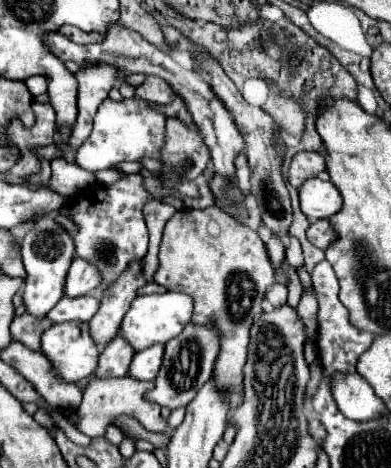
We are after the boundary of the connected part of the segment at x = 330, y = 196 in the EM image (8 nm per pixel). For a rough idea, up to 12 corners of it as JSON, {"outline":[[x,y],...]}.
{"outline":[[310,178],[300,188],[308,218],[330,218],[342,208],[332,182]]}

